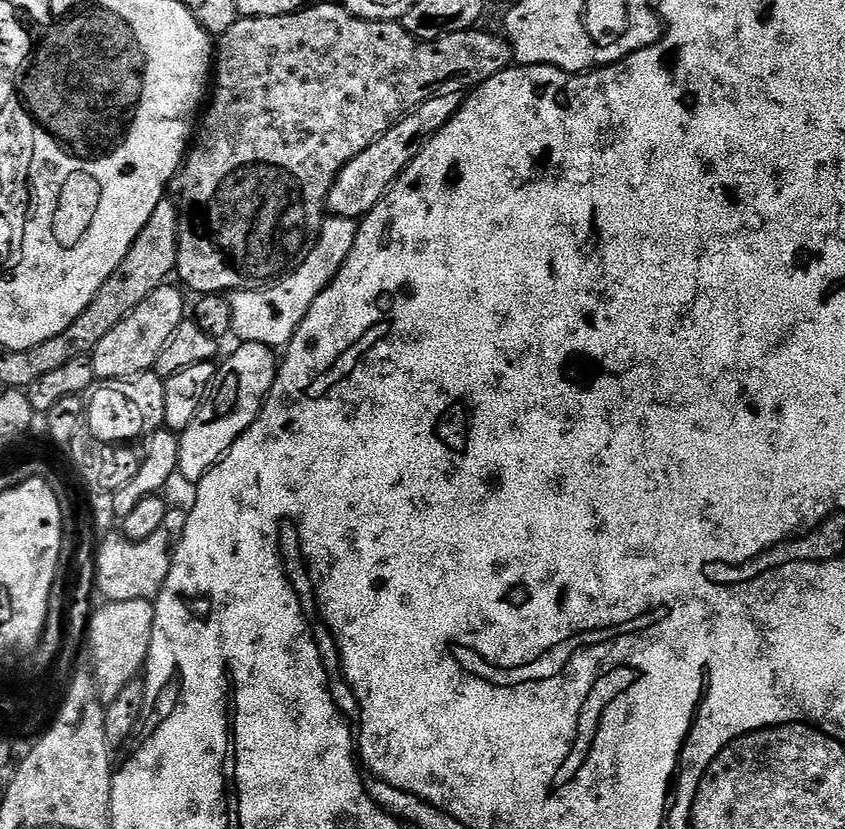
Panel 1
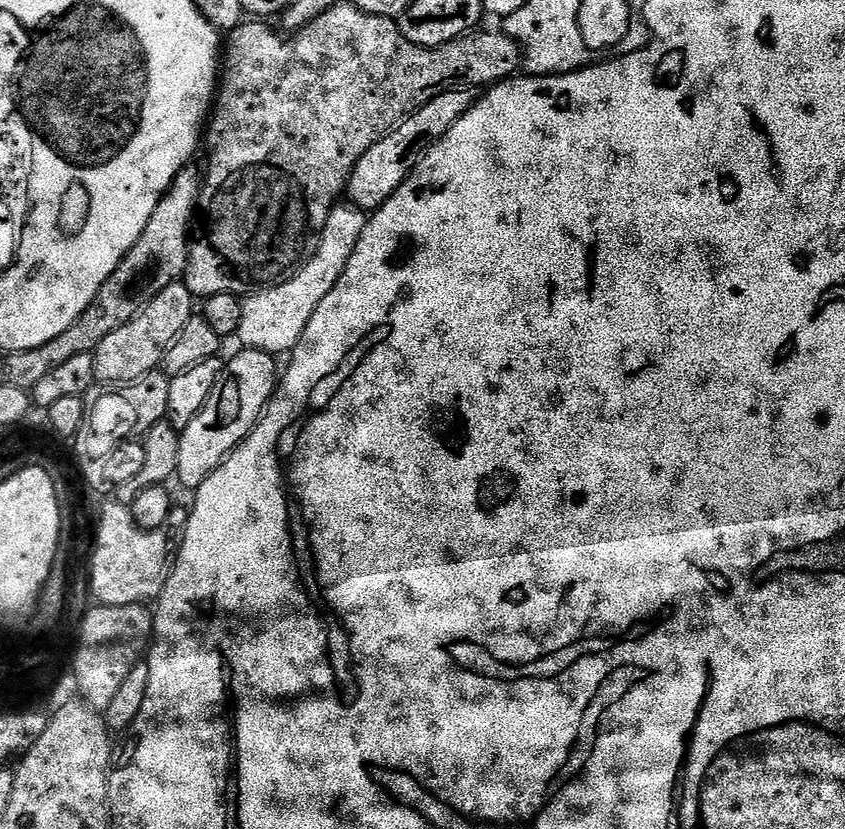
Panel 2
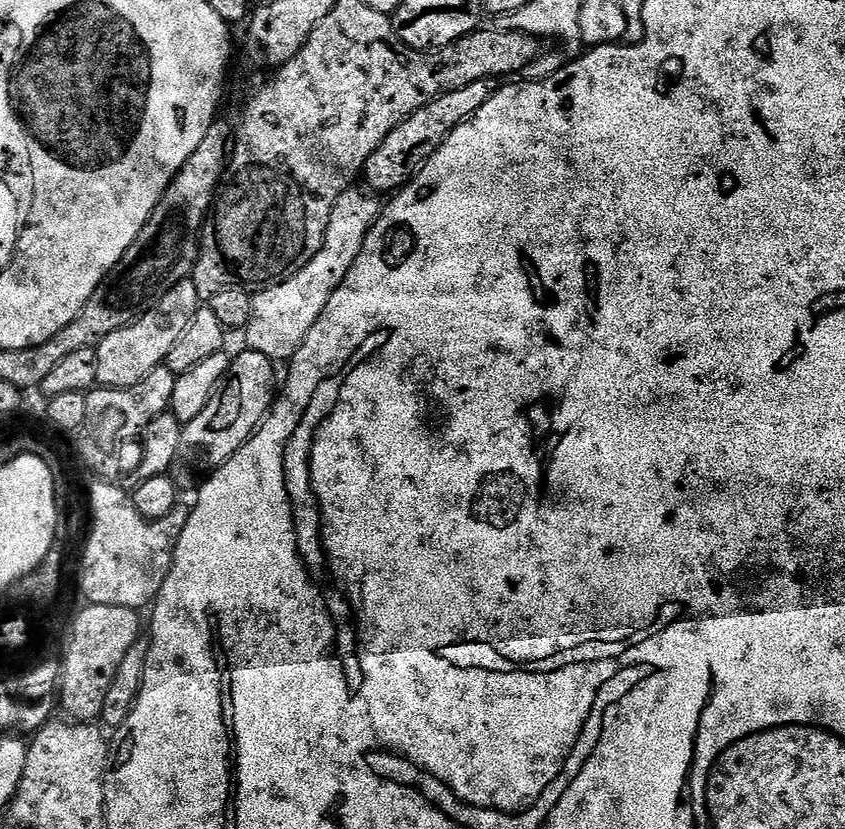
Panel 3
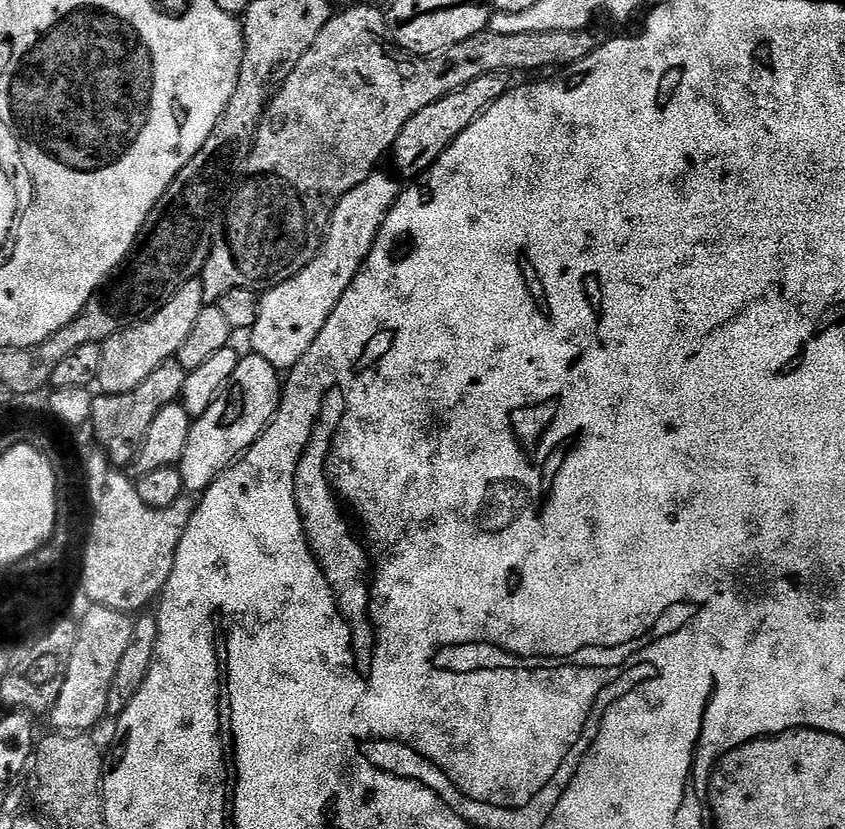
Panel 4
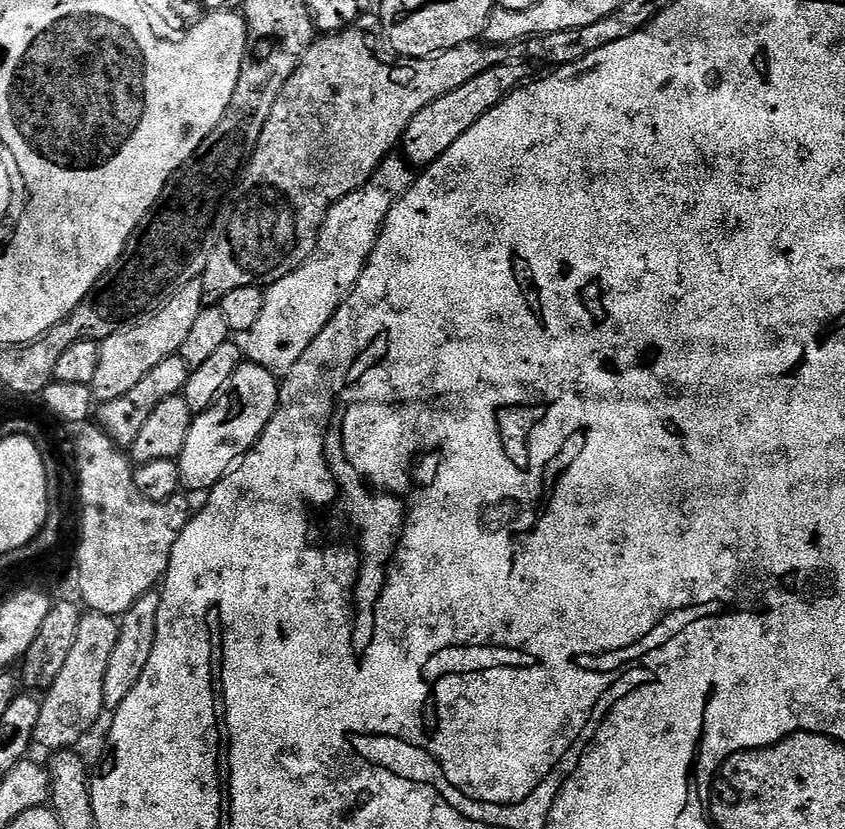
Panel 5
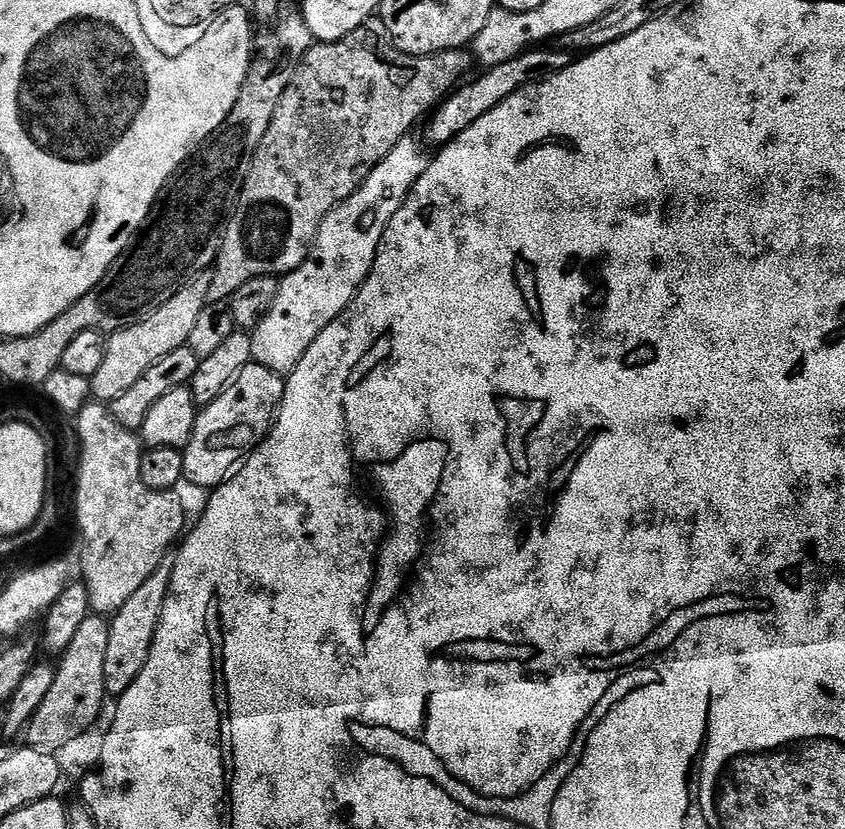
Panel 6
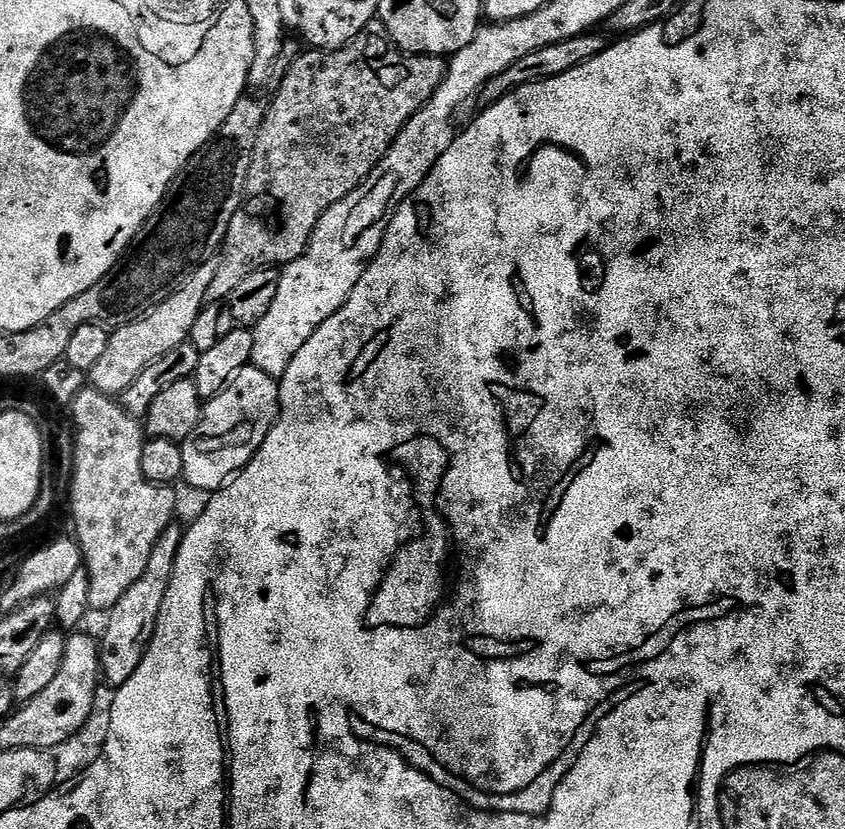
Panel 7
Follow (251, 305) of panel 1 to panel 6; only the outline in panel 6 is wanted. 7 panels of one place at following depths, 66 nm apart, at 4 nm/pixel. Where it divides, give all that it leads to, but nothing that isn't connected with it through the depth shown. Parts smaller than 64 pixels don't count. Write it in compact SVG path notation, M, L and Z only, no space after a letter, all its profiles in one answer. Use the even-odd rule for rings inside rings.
M412 134L404 136L402 142L398 142L398 146L394 146L394 150L390 150L390 154L386 154L386 158L378 162L378 166L374 166L364 185L354 194L350 194L350 198L343 200L322 221L316 235L314 258L308 259L305 264L298 266L280 280L274 306L270 306L266 318L262 318L259 326L251 329L250 332L252 358L255 363L266 366L272 372L281 374L292 372L294 366L302 362L302 354L310 350L314 338L318 338L318 334L322 334L322 330L326 330L326 326L330 326L330 322L334 322L346 310L346 306L350 306L350 302L356 297L356 292L364 285L364 279L374 266L374 258L378 254L378 246L382 242L382 234L390 218L398 214L408 193L428 168L429 153L424 153L425 145L423 143L420 145L414 137L415 135Z

